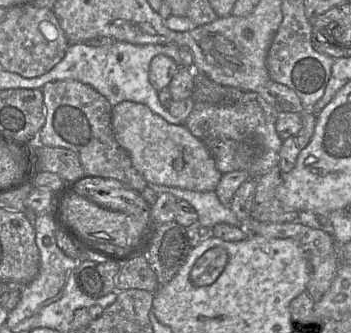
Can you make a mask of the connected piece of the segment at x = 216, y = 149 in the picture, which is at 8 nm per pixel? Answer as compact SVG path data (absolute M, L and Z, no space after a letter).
M243 91L233 105L195 102L184 125L204 143L222 174L245 170L251 179L258 179L279 163L283 143L276 132L279 113L258 92Z

